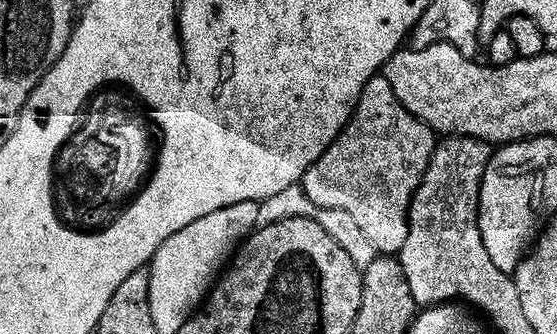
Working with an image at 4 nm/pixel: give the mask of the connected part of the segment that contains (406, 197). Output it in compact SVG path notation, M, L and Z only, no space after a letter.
M379 73L363 89L357 112L345 126L341 138L331 144L327 153L323 153L323 157L319 157L319 161L311 165L306 173L303 180L305 192L317 207L351 213L355 225L363 229L363 237L367 237L367 241L371 241L371 245L382 256L400 256L409 237L409 210L438 142L434 131L421 119L416 119L398 101L391 89L391 81L387 81L384 74Z

